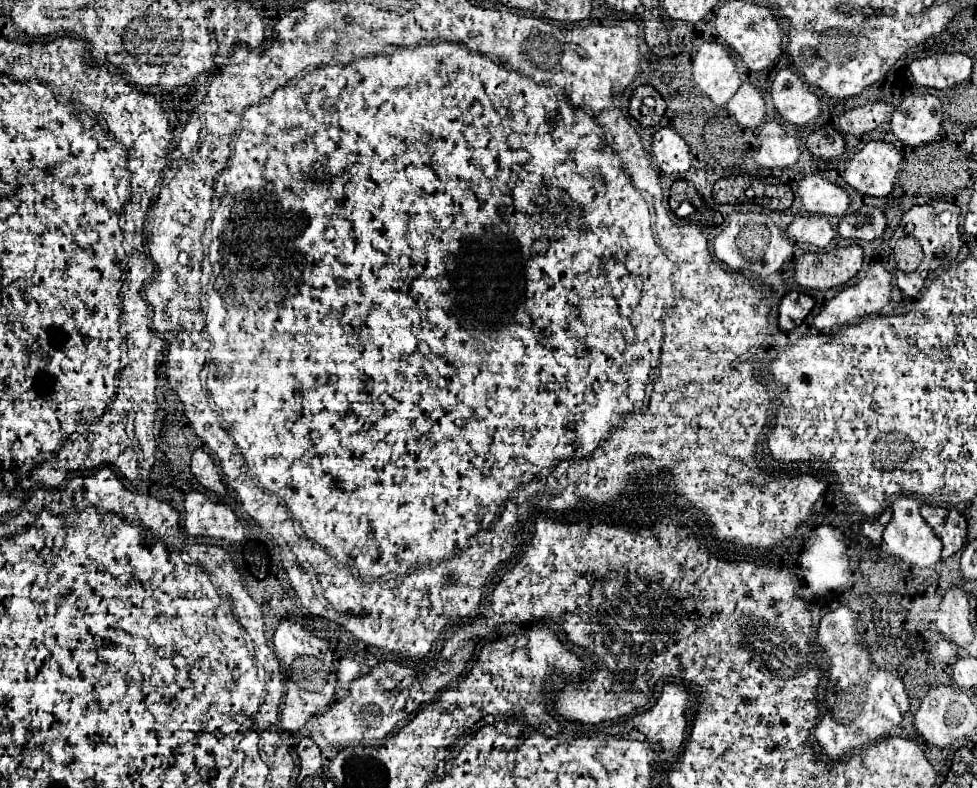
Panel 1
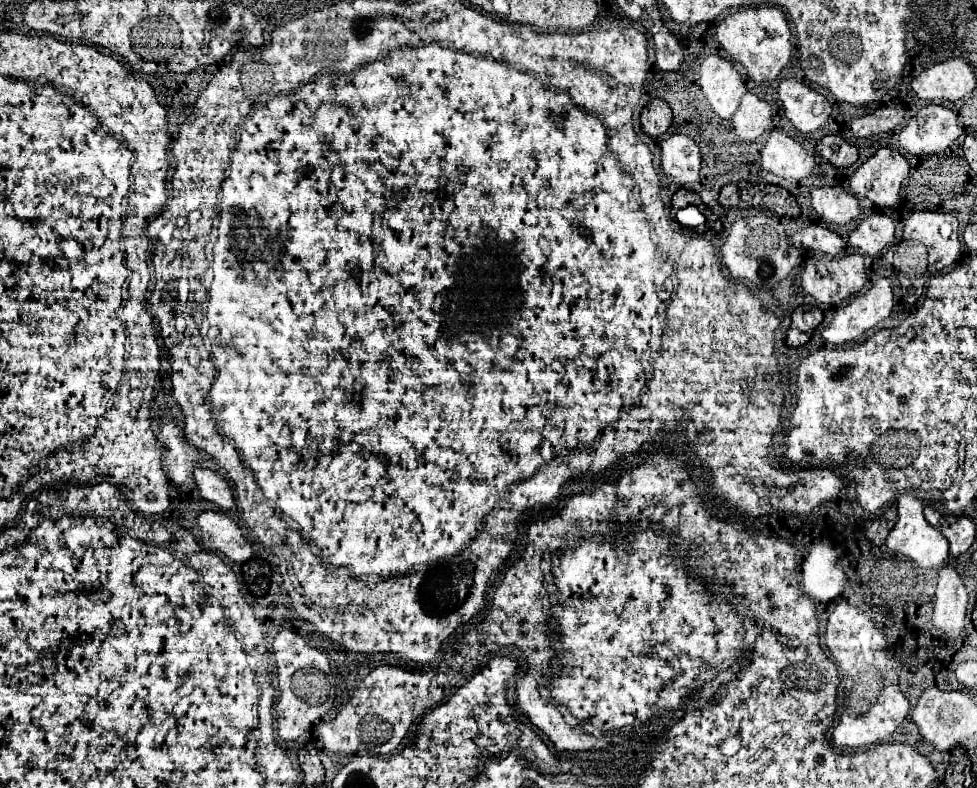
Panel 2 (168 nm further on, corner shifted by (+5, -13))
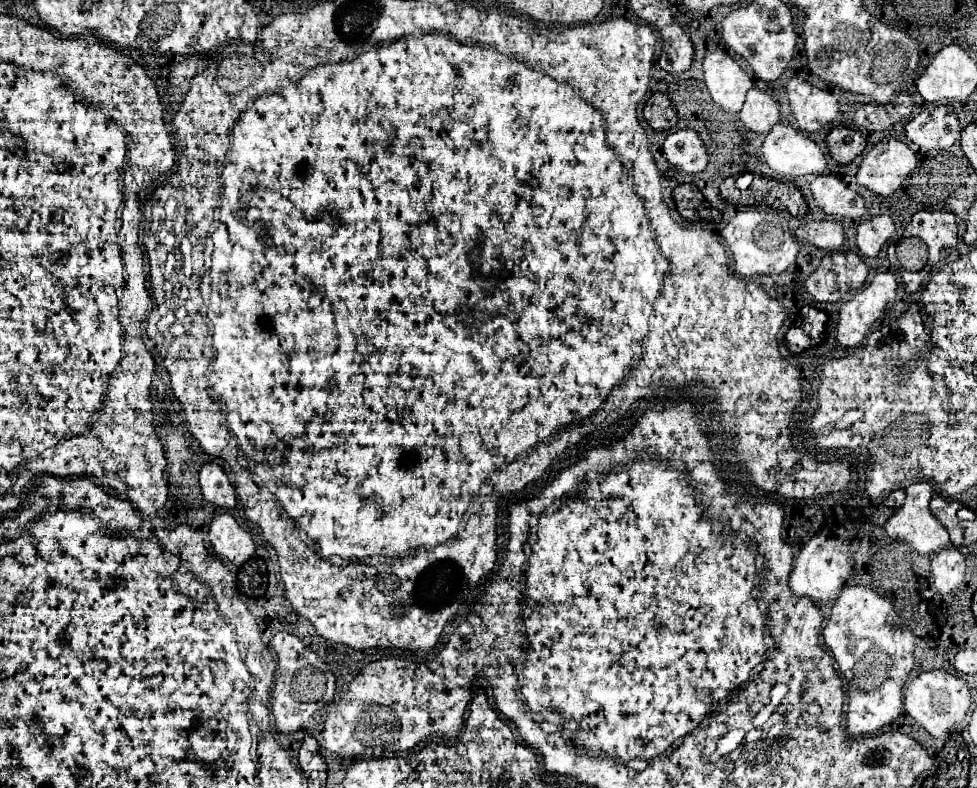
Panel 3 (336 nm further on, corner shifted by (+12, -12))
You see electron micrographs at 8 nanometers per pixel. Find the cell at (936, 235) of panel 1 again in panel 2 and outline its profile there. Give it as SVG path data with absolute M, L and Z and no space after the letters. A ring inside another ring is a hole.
M911 212L903 220L901 238L913 238L925 244L929 252L929 272L935 274L951 266L959 256L961 242L957 226L957 218L947 212Z

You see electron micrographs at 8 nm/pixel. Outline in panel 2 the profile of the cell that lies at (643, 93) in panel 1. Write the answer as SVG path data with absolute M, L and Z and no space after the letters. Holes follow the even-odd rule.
M651 98L647 106L641 110L641 128L651 138L659 138L663 132L667 132L671 122L671 108L661 98Z

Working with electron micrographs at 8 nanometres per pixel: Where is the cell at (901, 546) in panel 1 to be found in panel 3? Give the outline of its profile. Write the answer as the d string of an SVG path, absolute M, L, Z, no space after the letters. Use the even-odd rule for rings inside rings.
M914 483L914 485L908 485L906 487L906 501L904 501L904 505L884 525L888 537L898 539L898 541L904 541L904 543L910 543L922 555L934 555L942 547L950 545L946 527L928 509L930 499L932 499L932 493L934 493L934 489L932 489L930 483Z

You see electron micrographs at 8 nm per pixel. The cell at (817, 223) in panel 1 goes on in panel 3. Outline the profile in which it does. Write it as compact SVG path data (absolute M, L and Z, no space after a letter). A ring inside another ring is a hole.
M822 219L822 221L814 221L814 223L806 223L795 232L798 241L806 241L812 243L820 249L826 251L836 251L842 247L844 243L844 229L840 221L834 219Z

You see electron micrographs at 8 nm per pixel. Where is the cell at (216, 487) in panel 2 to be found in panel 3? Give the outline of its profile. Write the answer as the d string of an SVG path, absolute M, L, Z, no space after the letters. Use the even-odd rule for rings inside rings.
M206 463L200 469L200 491L208 503L232 509L236 505L236 489L224 469L216 463Z

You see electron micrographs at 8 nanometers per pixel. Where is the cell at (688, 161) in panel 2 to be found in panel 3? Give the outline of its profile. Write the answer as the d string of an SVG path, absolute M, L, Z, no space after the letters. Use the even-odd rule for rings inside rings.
M678 129L664 141L664 153L668 161L684 173L704 171L708 164L708 151L700 135L692 129Z

